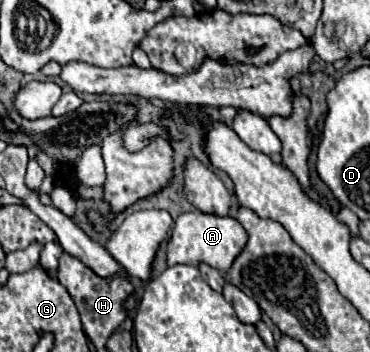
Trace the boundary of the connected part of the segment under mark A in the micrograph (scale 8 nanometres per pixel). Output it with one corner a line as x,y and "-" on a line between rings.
200,210
186,212
178,216
178,220
174,222
174,230
168,240
168,266
174,264
198,266
200,262
206,262
208,266
226,274
230,270
230,264
234,264
234,260
238,258
238,252
242,252
242,248
246,246
246,240
248,240
246,230
232,216
206,214

